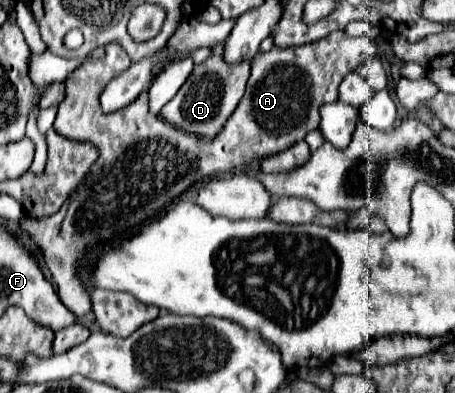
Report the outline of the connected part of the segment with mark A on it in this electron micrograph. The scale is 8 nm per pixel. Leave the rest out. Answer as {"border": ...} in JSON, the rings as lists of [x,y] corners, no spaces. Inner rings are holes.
{"border":[[[339,30],[317,44],[291,50],[273,46],[269,52],[257,54],[251,64],[247,90],[235,108],[235,114],[231,114],[223,130],[207,142],[201,142],[191,134],[185,136],[185,132],[175,130],[161,118],[149,114],[147,94],[141,94],[123,110],[103,114],[98,93],[133,62],[119,44],[105,46],[103,60],[86,60],[85,66],[67,78],[67,96],[59,106],[53,130],[67,138],[97,146],[99,158],[91,168],[91,180],[87,174],[75,190],[75,196],[71,194],[61,212],[51,218],[21,220],[21,228],[33,236],[45,254],[61,302],[73,310],[77,318],[91,310],[89,294],[85,294],[85,286],[77,276],[77,262],[87,246],[135,234],[139,226],[155,218],[161,208],[173,202],[191,184],[209,174],[243,168],[257,158],[277,154],[303,140],[307,132],[319,128],[319,106],[325,104],[325,96],[331,96],[333,102],[345,74],[357,70],[365,60],[371,60],[375,56],[375,46],[375,40],[369,36],[353,38]]]}

